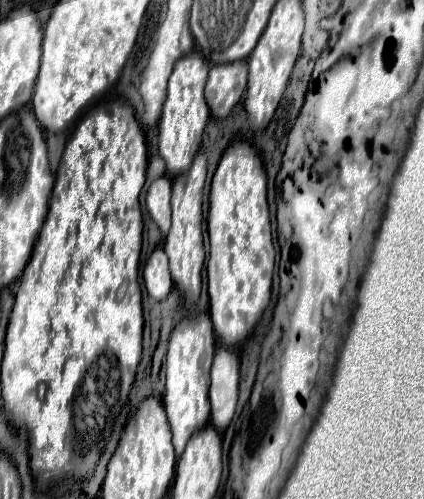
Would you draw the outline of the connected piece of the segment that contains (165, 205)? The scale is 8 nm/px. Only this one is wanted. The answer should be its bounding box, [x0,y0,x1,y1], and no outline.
[146,177,172,235]

